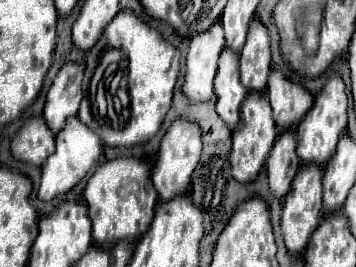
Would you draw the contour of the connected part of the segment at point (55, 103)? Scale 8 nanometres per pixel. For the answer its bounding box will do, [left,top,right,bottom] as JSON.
[43,63,83,133]

